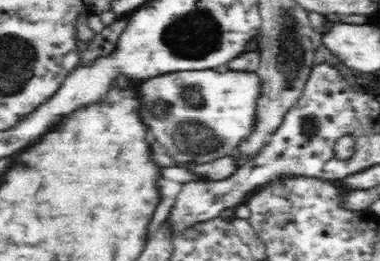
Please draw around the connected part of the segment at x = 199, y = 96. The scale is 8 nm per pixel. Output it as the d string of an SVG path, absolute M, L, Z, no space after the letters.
M173 72L137 86L137 116L178 162L211 162L229 155L253 124L258 98L258 77L254 73Z

